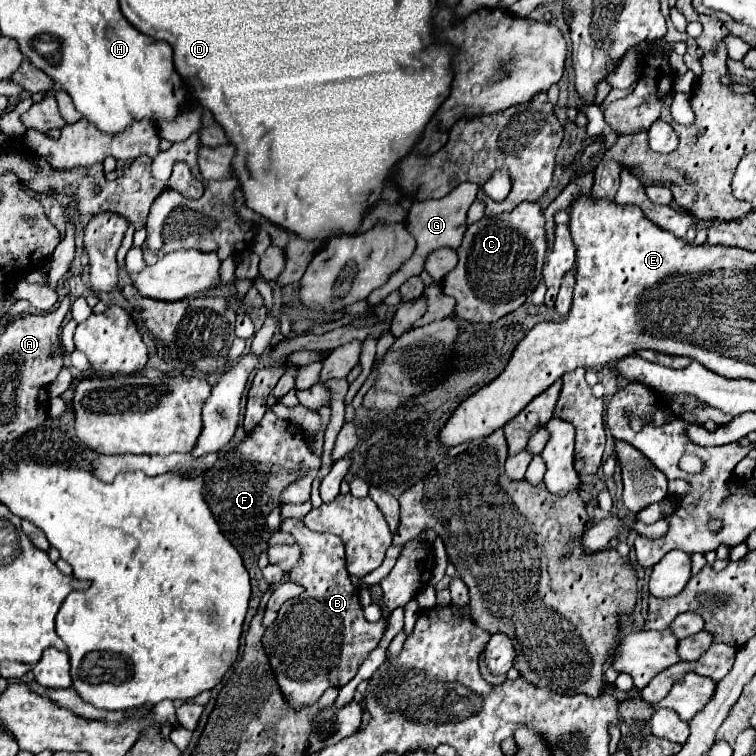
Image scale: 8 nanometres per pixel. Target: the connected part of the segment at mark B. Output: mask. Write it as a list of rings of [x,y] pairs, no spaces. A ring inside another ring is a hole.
[[[292,518],[284,520],[280,530],[292,534],[302,550],[300,564],[292,568],[290,580],[300,584],[304,592],[278,610],[278,618],[266,628],[262,644],[284,698],[292,708],[300,710],[306,704],[314,704],[326,688],[342,688],[356,676],[360,664],[380,642],[384,620],[366,622],[358,588],[346,572],[344,544],[338,536],[312,532],[302,520]]]

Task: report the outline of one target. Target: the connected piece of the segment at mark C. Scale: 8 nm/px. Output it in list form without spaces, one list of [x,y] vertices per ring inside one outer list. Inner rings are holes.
[[[524,202],[512,212],[470,224],[458,248],[460,260],[442,282],[444,294],[456,300],[454,316],[490,324],[520,308],[542,280],[546,252],[544,210],[538,202]]]

